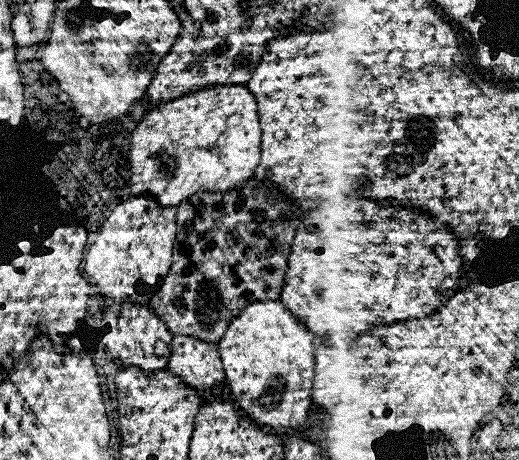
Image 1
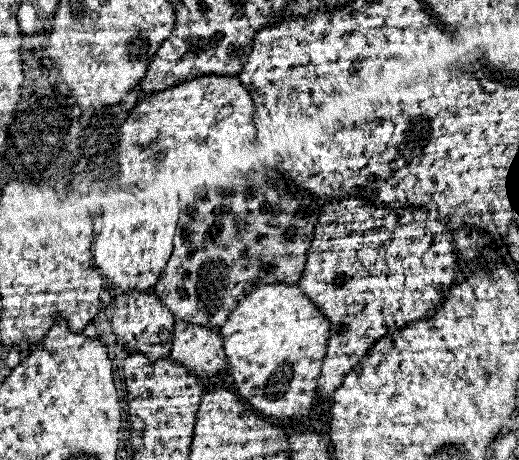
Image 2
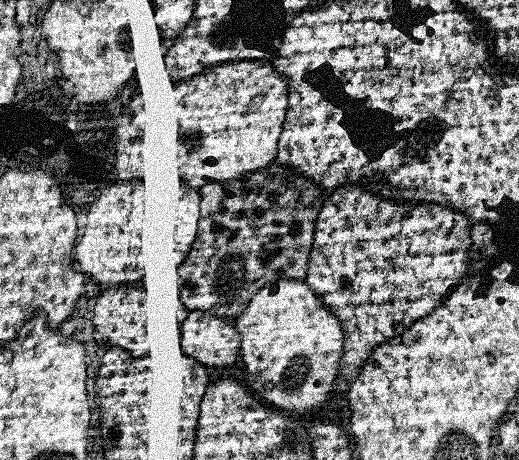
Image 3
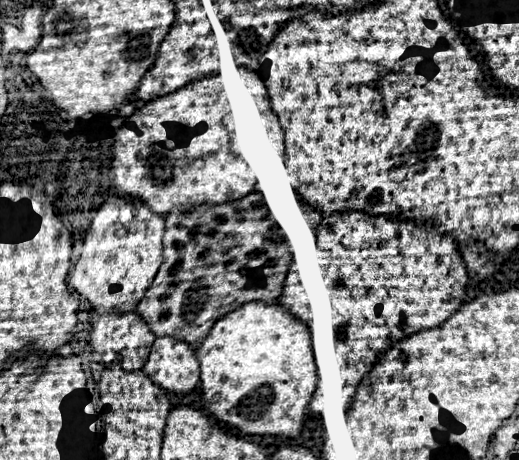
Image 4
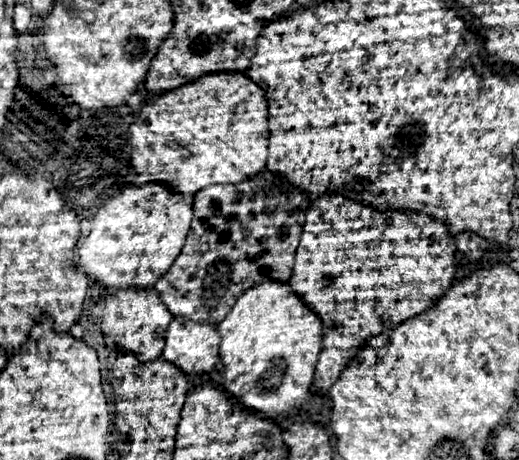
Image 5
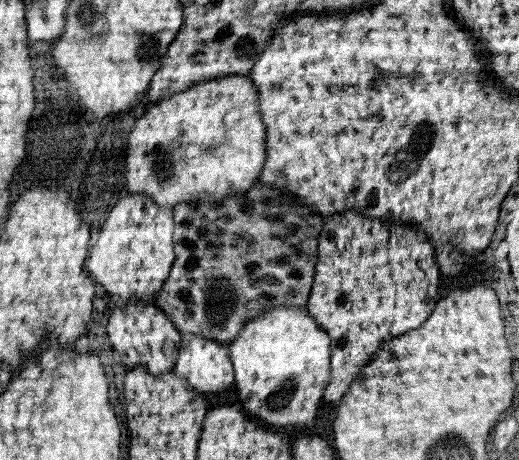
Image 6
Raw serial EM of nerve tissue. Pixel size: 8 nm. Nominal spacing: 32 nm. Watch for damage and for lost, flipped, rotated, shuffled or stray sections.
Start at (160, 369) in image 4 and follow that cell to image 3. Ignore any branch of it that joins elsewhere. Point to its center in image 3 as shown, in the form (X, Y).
(214, 341)

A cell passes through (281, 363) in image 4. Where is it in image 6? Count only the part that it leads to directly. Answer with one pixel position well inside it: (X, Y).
(282, 355)

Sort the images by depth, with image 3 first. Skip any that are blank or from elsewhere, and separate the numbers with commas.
3, 5, 2, 1, 6, 4

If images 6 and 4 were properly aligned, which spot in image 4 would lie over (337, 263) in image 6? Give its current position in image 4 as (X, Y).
(334, 248)

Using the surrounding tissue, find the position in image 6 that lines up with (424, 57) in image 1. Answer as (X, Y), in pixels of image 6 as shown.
(439, 63)

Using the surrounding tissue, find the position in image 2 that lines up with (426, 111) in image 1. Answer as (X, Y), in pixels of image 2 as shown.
(427, 112)

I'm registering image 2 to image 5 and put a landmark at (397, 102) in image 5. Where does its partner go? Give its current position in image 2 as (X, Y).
(401, 100)

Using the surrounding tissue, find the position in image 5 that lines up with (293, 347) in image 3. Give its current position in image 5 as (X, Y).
(273, 344)

